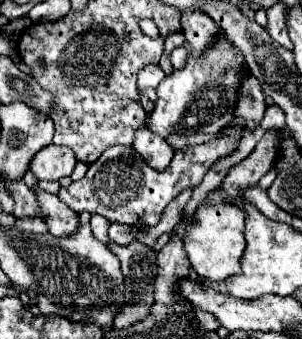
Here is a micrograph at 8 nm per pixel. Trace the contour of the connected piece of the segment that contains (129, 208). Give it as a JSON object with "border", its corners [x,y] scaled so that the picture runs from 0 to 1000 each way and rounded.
{"border":[[[755,372],[748,401],[695,413],[669,431],[623,431],[609,448],[576,448],[563,490],[536,507],[483,484],[477,466],[457,466],[457,448],[430,431],[364,431],[351,448],[291,496],[285,519],[258,537],[238,537],[219,555],[199,555],[192,584],[238,614],[245,625],[318,625],[358,655],[397,655],[424,667],[517,667],[530,637],[609,555],[649,555],[689,496],[735,460],[775,448],[801,407],[795,372]]]}

